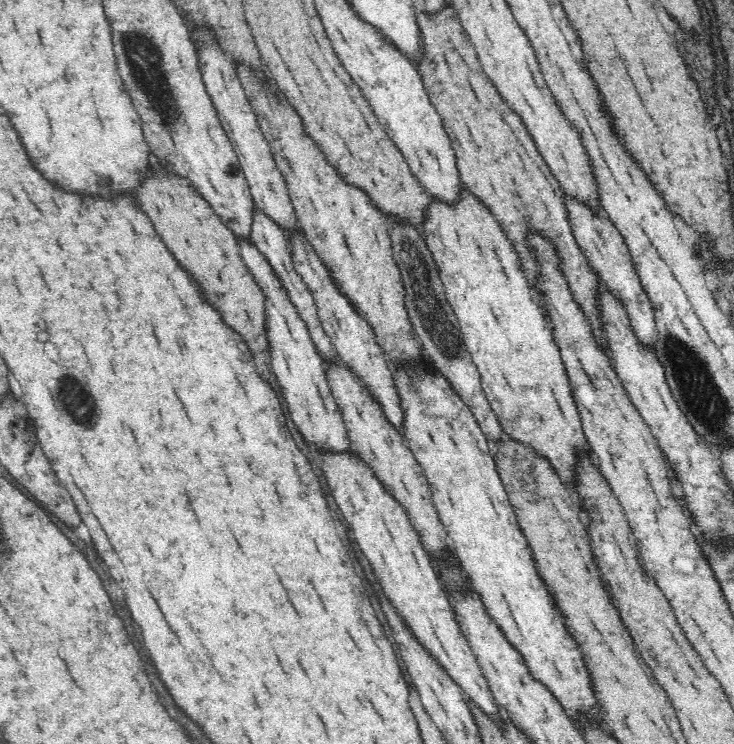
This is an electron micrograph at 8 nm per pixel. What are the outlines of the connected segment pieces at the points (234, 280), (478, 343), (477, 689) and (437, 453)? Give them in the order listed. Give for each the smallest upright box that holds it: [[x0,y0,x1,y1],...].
[[138,164,268,354],[419,186,591,527],[321,450,503,722],[391,358,605,725]]

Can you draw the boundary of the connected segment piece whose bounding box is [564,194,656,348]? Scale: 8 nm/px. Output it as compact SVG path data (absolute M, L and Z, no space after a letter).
M564 194L564 203L566 203L570 229L572 229L575 241L586 255L590 266L597 272L597 276L602 279L602 285L611 290L611 293L626 309L631 329L634 331L636 338L646 348L650 348L655 343L656 337L653 306L642 288L640 277L638 277L623 236L618 232L613 222L608 219L608 214L606 214L606 210L602 205L600 209L592 209L592 207L586 207L585 203L581 202L581 199L571 198L567 194Z

